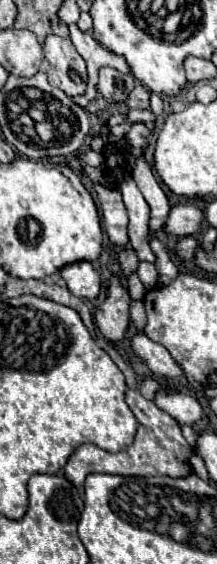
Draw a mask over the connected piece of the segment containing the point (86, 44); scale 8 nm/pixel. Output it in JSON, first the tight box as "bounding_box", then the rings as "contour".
{"bounding_box":[69,24,129,108],"contour":[[[69,24],[69,38],[71,38],[75,50],[87,60],[87,70],[89,70],[87,92],[83,96],[75,96],[71,100],[75,104],[79,104],[81,108],[87,108],[89,102],[91,102],[91,98],[95,98],[99,68],[113,66],[119,72],[129,72],[127,70],[127,62],[123,62],[123,58],[119,58],[117,54],[111,54],[109,50],[105,50],[103,46],[99,46],[99,42],[95,42],[95,38],[91,38],[89,32],[81,32],[75,24]]]}

